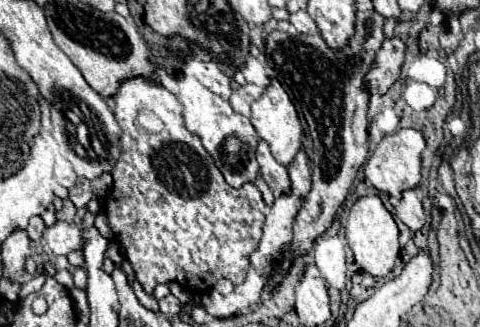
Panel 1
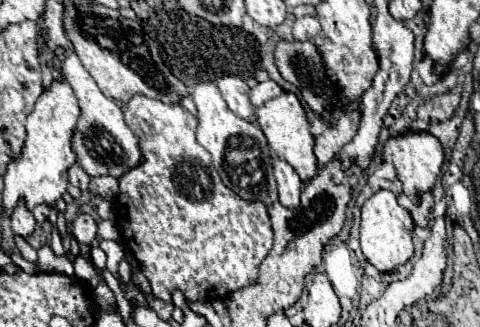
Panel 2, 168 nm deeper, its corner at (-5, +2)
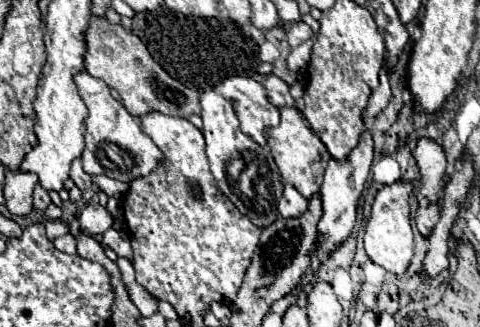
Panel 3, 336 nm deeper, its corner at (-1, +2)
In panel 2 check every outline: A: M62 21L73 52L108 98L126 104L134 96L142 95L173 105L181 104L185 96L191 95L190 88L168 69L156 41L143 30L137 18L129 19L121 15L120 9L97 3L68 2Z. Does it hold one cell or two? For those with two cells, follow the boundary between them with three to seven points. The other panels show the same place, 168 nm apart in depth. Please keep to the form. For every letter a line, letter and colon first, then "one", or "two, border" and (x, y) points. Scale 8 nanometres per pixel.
A: one

